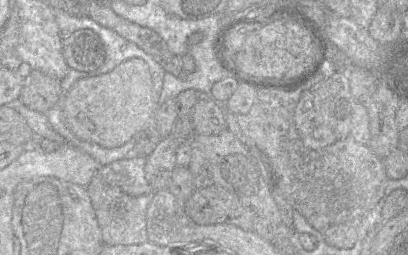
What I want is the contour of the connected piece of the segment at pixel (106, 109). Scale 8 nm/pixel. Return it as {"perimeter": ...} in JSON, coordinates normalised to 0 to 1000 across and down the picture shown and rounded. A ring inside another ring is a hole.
{"perimeter":[[[319,227],[272,282],[189,314],[157,396],[157,467],[179,525],[255,580],[304,569],[375,478],[387,400],[375,400],[365,259],[341,227]]]}

